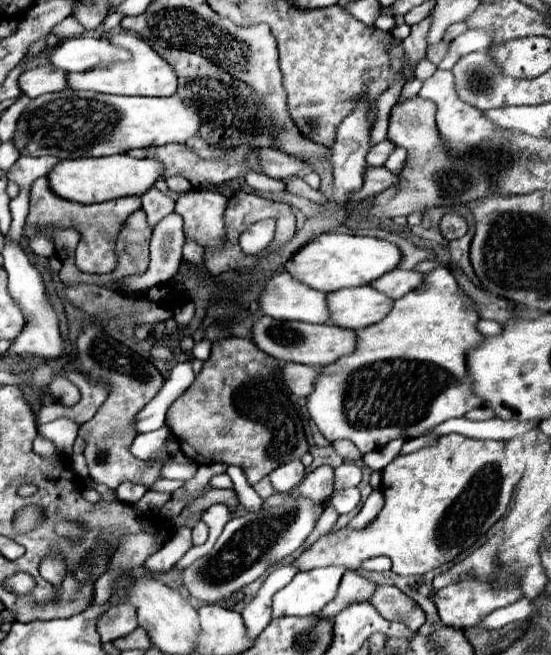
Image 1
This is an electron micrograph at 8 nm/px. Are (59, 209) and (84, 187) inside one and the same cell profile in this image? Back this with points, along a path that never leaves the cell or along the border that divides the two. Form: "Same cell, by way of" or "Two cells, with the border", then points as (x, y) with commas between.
Two cells, with the border (46, 177), (51, 192), (54, 192), (63, 200), (70, 200), (79, 204), (89, 205), (116, 200), (125, 196), (142, 195)

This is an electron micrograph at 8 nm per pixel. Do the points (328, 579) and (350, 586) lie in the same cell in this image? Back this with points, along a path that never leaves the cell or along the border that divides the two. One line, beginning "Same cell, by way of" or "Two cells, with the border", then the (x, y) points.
Two cells, with the border (316, 615), (328, 603), (331, 603), (331, 600), (335, 599), (336, 593), (339, 589), (339, 584), (343, 579), (343, 574), (345, 574), (346, 569)

